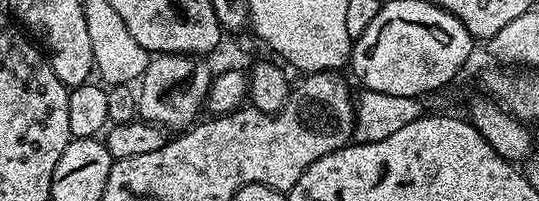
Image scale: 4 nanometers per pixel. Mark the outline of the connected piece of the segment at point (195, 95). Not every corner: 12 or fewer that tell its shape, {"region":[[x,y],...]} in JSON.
{"region":[[188,53],[157,54],[138,83],[139,118],[191,128],[214,78]]}

